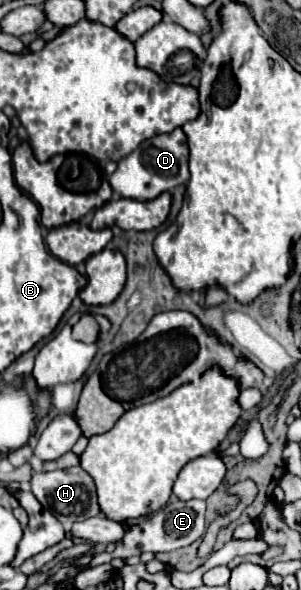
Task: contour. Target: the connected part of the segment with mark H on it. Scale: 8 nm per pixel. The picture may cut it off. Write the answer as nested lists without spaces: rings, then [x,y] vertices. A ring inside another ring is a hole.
[[[70,467],[62,471],[50,473],[34,473],[32,475],[32,493],[64,527],[70,527],[76,521],[84,521],[88,517],[100,517],[100,505],[96,499],[94,479],[82,467]]]

